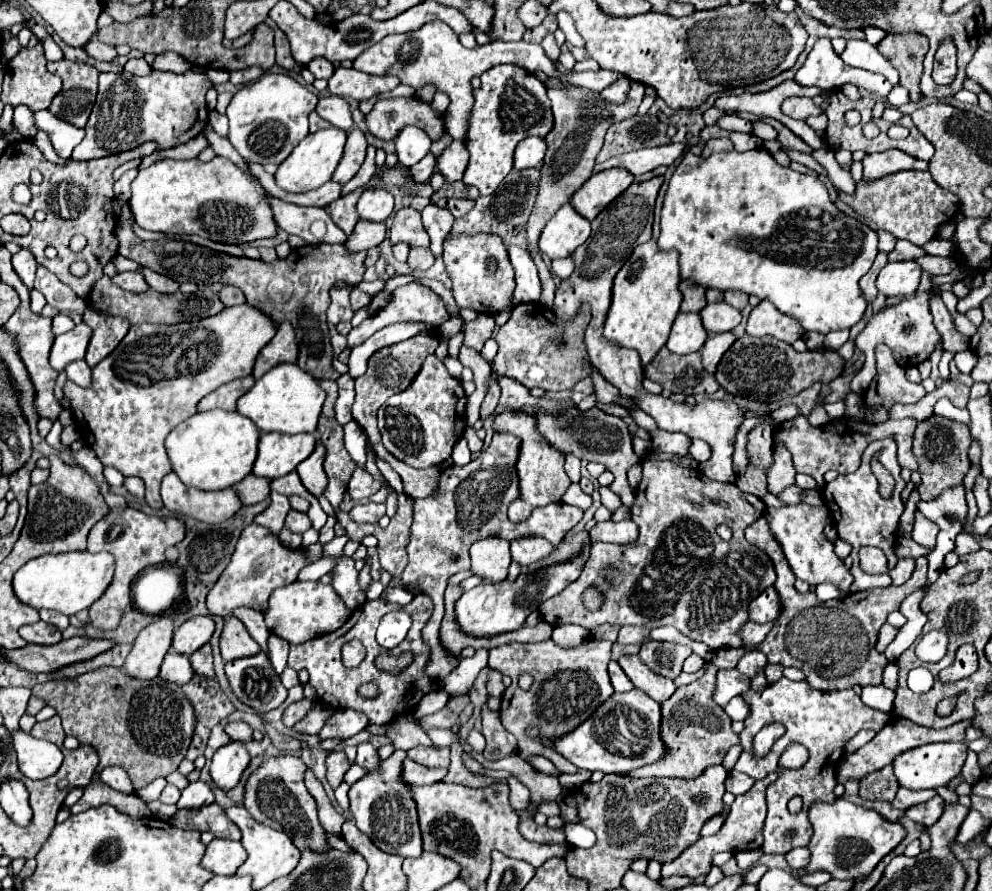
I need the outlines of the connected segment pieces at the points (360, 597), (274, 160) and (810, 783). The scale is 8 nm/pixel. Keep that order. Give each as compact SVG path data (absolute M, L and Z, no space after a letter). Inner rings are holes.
M339 560L337 566L331 570L333 572L333 588L339 592L339 596L343 598L345 606L355 610L359 604L363 604L367 598L363 594L363 590L359 590L359 582L357 582L357 572L351 560Z
M263 74L259 80L245 84L227 106L229 142L235 150L259 164L281 164L291 150L309 134L307 116L315 110L317 96L285 74Z
M781 678L775 684L769 684L761 692L747 690L747 694L745 696L741 694L741 698L749 704L751 712L745 718L745 730L739 736L741 746L745 750L743 750L741 758L737 760L737 764L733 766L733 770L745 772L751 778L759 780L759 778L765 778L765 776L769 776L771 772L775 772L779 768L779 756L789 744L793 744L793 742L805 744L811 752L809 762L801 768L801 776L795 776L797 772L785 772L783 778L779 778L777 782L767 786L767 808L769 810L767 810L765 828L763 828L763 836L765 836L763 852L767 852L767 854L787 854L789 850L793 850L797 846L807 846L809 840L811 840L811 822L807 818L809 804L815 802L815 800L821 800L821 802L833 802L835 800L835 794L833 794L833 788L837 786L835 766L839 764L839 760L833 760L833 758L843 756L843 742L849 742L849 738L855 736L863 728L881 730L889 722L891 716L865 706L853 690L819 692L819 690L807 686L805 682L791 682L787 678ZM773 720L785 724L787 732L781 740L777 740L773 744L773 748L763 758L757 758L753 754L753 736L763 726L771 724ZM793 796L803 798L803 808L801 808L799 814L789 814L789 810L787 810L787 802ZM789 830L795 830L793 838L787 836Z

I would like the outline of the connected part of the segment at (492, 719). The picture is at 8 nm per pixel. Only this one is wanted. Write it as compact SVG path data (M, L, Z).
M483 704L483 708L481 708L481 720L483 720L483 736L487 738L487 748L485 748L483 756L487 760L497 760L497 758L511 756L513 752L517 752L515 736L509 734L501 726L499 714L489 710L487 704Z

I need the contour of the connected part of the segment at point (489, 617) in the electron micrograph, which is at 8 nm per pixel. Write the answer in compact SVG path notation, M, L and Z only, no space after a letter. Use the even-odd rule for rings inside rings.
M585 540L583 550L577 556L569 558L567 562L559 562L555 566L547 566L547 568L541 568L531 574L519 574L517 580L513 580L513 582L511 580L503 580L499 584L481 582L473 590L465 592L457 600L457 606L455 606L455 614L457 614L457 622L459 622L461 630L471 636L495 636L495 634L503 634L503 632L521 628L525 618L533 610L537 610L545 600L553 598L563 588L567 588L571 582L575 582L575 578L579 578L585 562L589 558L591 544L593 544L591 540Z

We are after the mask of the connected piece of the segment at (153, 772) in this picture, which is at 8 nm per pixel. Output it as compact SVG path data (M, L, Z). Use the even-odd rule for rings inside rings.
M99 668L95 672L77 676L75 680L37 684L33 688L33 694L43 698L49 706L57 710L57 716L63 720L63 730L67 736L77 736L81 744L89 744L97 750L99 768L95 770L95 776L107 766L121 766L133 780L135 790L147 786L159 776L175 772L179 762L185 758L195 732L195 710L179 684L163 682L161 678L155 678L151 682L139 682L119 668Z

